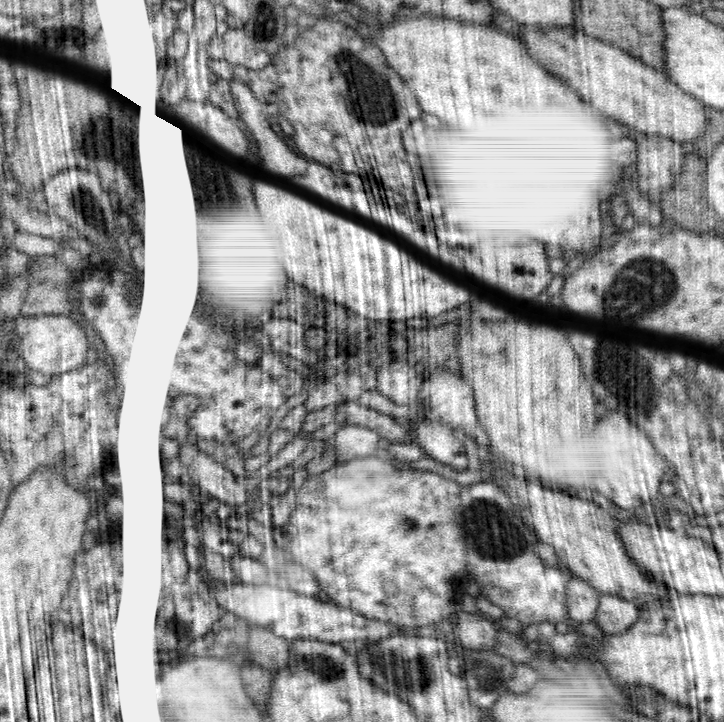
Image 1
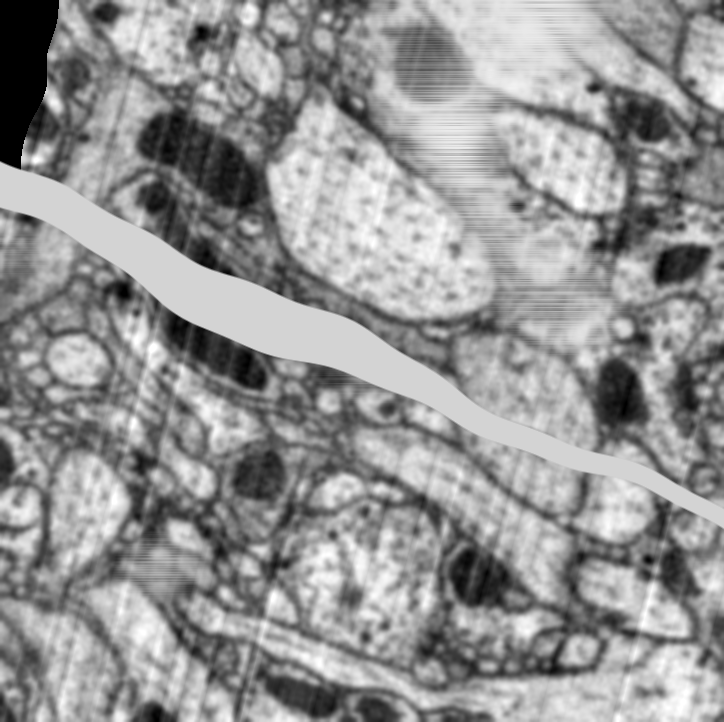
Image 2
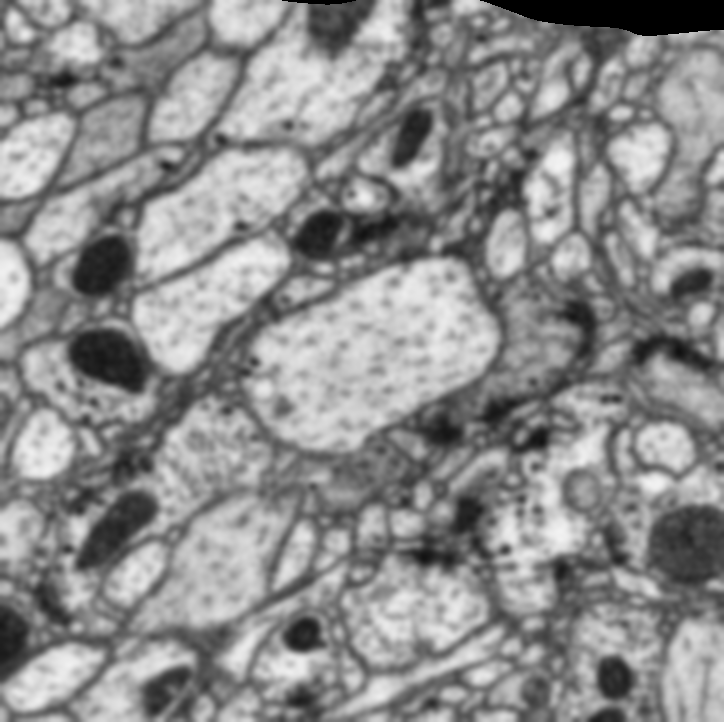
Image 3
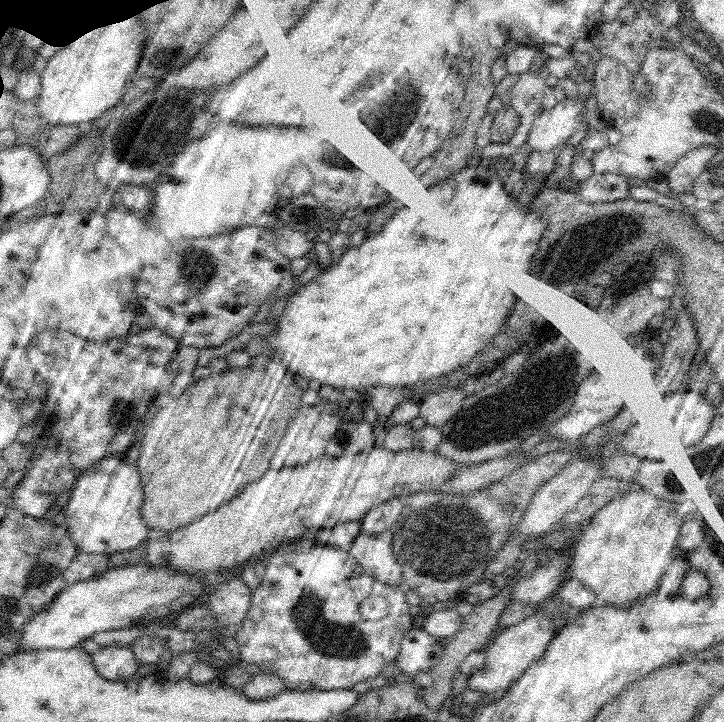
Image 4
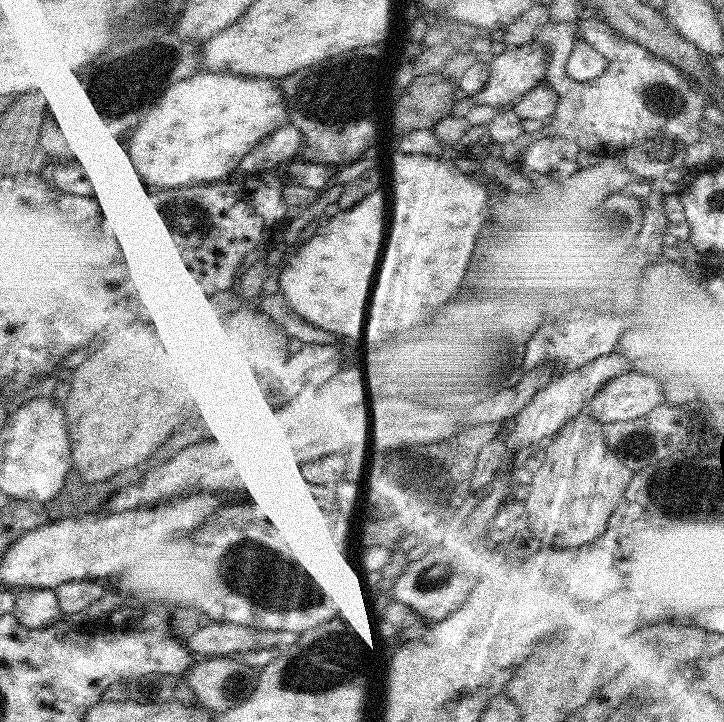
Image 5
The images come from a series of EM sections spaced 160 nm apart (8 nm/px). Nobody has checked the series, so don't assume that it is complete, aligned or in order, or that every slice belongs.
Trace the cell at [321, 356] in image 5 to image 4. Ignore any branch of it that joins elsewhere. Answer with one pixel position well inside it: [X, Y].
[306, 438]

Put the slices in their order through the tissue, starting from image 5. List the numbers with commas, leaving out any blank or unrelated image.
5, 4, 2, 1, 3

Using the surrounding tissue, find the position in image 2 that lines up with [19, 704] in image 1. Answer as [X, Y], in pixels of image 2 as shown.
[42, 714]

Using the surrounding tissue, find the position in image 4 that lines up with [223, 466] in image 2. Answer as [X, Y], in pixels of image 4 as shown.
[484, 539]

